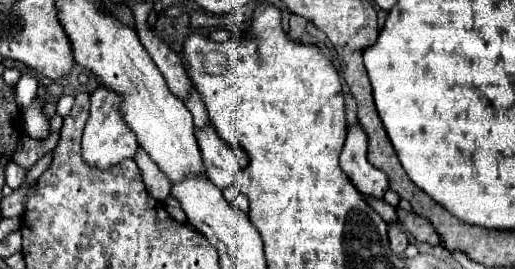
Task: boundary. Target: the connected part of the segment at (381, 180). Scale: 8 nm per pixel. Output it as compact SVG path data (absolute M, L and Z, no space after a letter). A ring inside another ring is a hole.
M360 124L348 126L348 138L344 146L350 146L340 154L340 166L348 174L350 182L362 192L364 196L374 196L382 198L384 192L388 190L388 178L382 170L372 166L366 158L366 134Z

